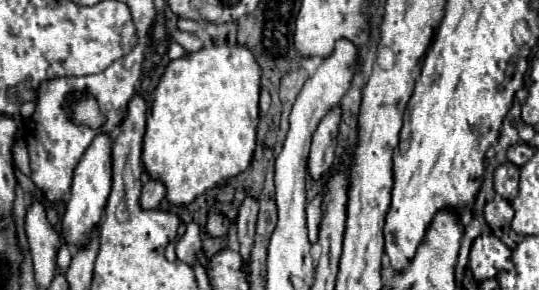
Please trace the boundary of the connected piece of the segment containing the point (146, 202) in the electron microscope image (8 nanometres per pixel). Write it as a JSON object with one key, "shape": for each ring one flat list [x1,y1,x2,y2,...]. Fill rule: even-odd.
{"shape":[[149,180,145,186,143,186,143,194,141,194,141,206,143,208,157,208,161,204,161,200,165,198,167,194,167,188,161,180]]}

